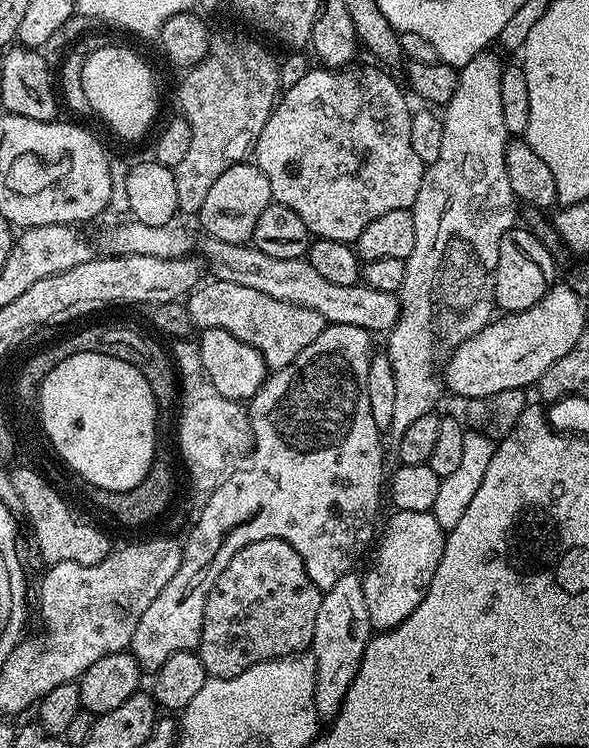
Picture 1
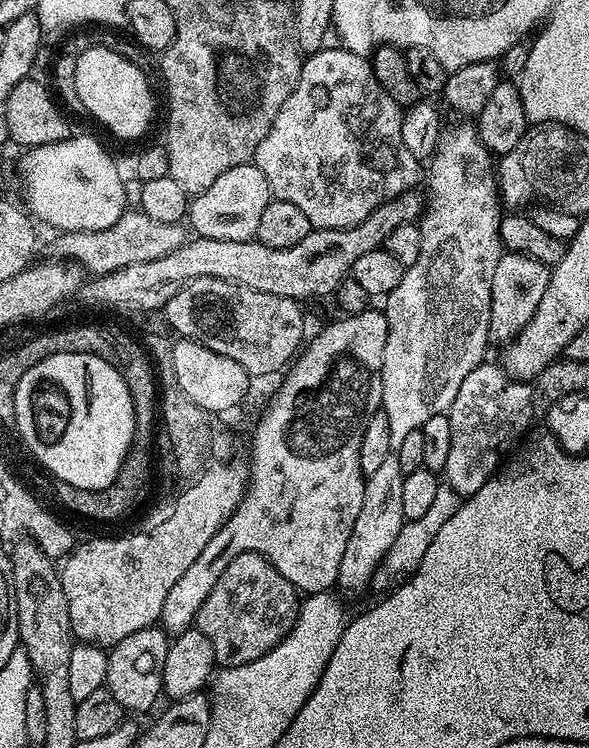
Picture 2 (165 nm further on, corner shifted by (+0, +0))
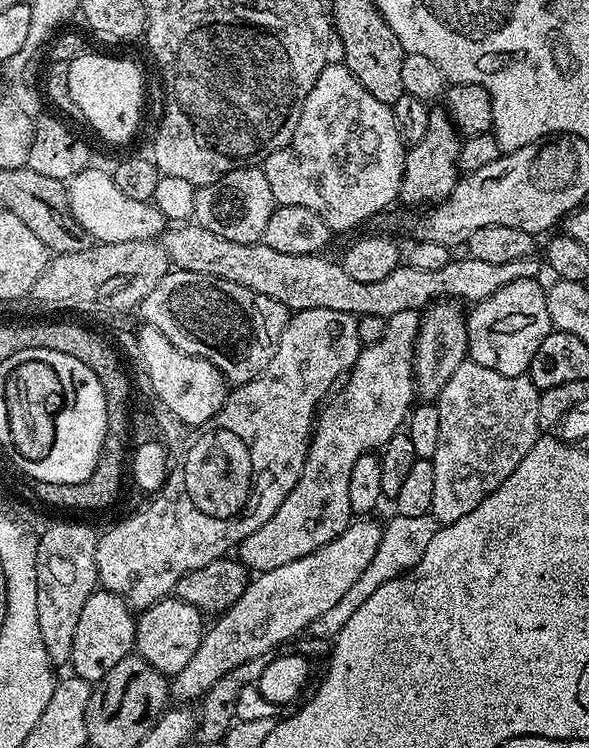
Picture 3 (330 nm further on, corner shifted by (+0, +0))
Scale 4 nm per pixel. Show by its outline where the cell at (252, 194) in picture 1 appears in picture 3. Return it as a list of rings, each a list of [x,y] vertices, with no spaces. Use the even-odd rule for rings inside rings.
[[[263,167],[239,168],[214,182],[197,187],[194,220],[213,234],[230,238],[230,242],[258,244],[263,241],[266,222],[270,222],[270,214],[277,207],[274,194],[270,194],[270,182],[266,182]]]

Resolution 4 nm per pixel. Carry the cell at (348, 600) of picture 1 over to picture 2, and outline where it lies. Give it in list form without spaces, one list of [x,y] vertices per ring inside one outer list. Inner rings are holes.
[[[456,122],[453,128],[445,127],[440,133],[440,140],[437,143],[436,151],[433,153],[430,163],[426,168],[426,180],[428,176],[428,196],[426,207],[418,221],[420,225],[420,233],[422,234],[422,250],[418,254],[418,262],[407,265],[402,274],[402,282],[398,282],[398,286],[394,286],[394,290],[383,301],[382,311],[386,322],[388,323],[388,333],[386,334],[386,350],[382,354],[382,410],[386,414],[386,418],[390,422],[390,454],[386,454],[386,458],[380,463],[379,469],[375,474],[370,474],[364,482],[364,493],[362,494],[362,510],[358,510],[358,518],[354,521],[354,530],[350,530],[350,539],[346,542],[346,551],[342,553],[342,566],[338,570],[338,578],[336,584],[344,587],[348,592],[360,592],[365,587],[371,585],[372,575],[380,569],[381,562],[386,558],[386,554],[390,550],[390,546],[394,546],[394,538],[398,538],[398,534],[402,530],[405,518],[402,514],[402,482],[404,481],[405,472],[402,466],[398,466],[398,450],[402,446],[402,441],[410,434],[410,430],[425,424],[430,418],[434,418],[434,414],[445,414],[448,407],[454,402],[462,381],[466,378],[466,374],[470,374],[470,370],[474,370],[479,364],[485,363],[486,356],[484,351],[490,348],[488,339],[488,331],[490,330],[490,282],[494,282],[494,269],[497,268],[498,262],[502,255],[502,245],[500,243],[500,217],[502,215],[502,201],[498,195],[498,181],[496,179],[496,168],[494,167],[494,157],[491,152],[486,150],[486,146],[482,146],[482,142],[476,133],[475,123],[472,122]]]

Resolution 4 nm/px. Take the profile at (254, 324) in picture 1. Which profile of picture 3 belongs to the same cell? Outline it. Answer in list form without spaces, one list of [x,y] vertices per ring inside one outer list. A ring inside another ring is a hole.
[[[170,270],[166,278],[162,278],[162,282],[158,282],[150,294],[146,294],[143,312],[143,323],[162,330],[162,334],[166,334],[166,338],[170,338],[178,350],[206,358],[206,362],[213,364],[232,386],[245,384],[263,374],[270,358],[274,358],[274,350],[278,350],[278,342],[282,342],[282,330],[286,330],[290,315],[290,310],[282,306],[282,302],[274,302],[274,298],[266,298],[266,294],[238,286],[238,282],[226,282],[226,278],[179,270]]]

